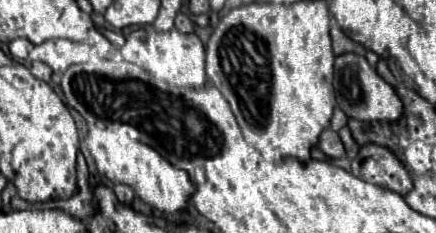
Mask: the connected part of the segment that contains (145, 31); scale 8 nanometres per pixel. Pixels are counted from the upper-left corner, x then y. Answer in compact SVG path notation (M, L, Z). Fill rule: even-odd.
M140 26L134 30L128 40L134 38L134 46L128 48L128 56L132 62L142 66L146 72L152 76L174 84L174 86L202 86L206 82L206 72L204 72L204 46L200 38L192 34L182 34L176 28L168 32L156 32L154 26Z

